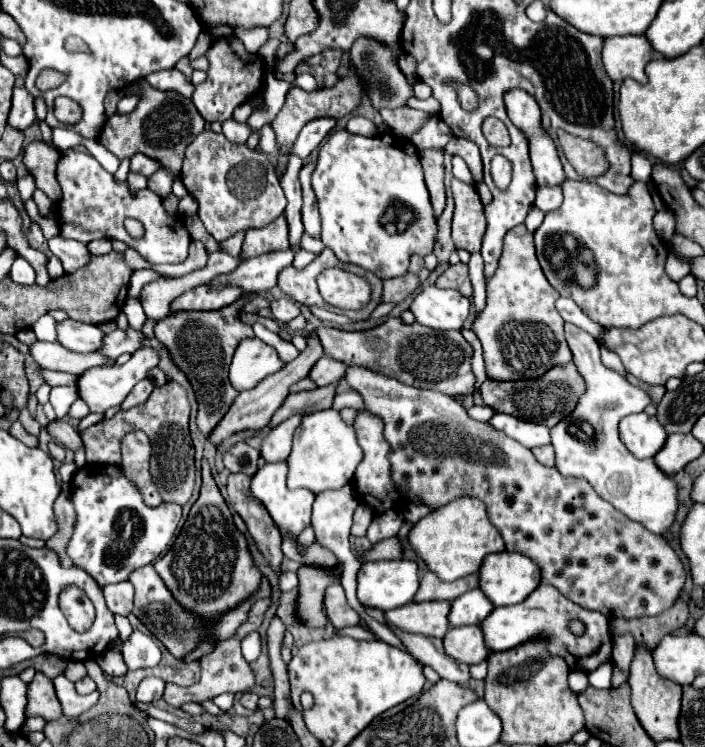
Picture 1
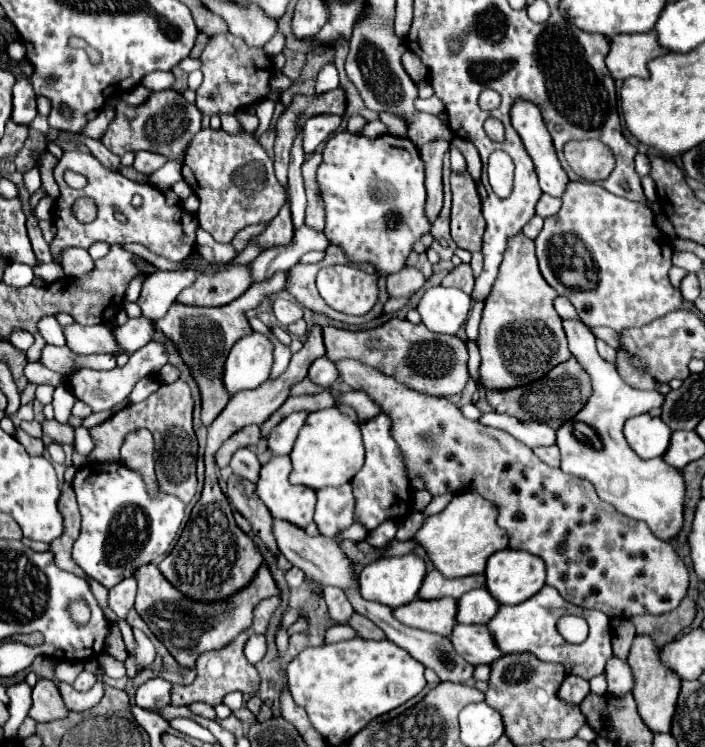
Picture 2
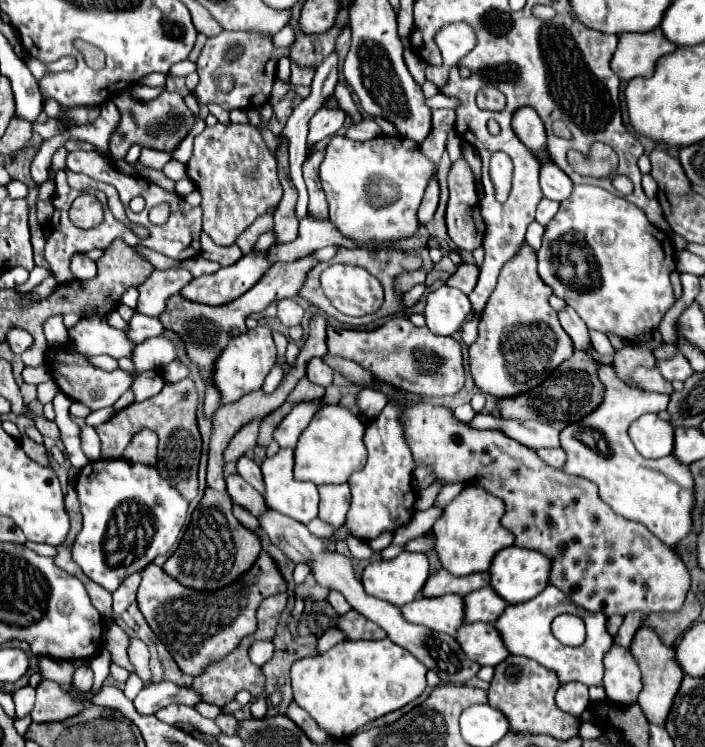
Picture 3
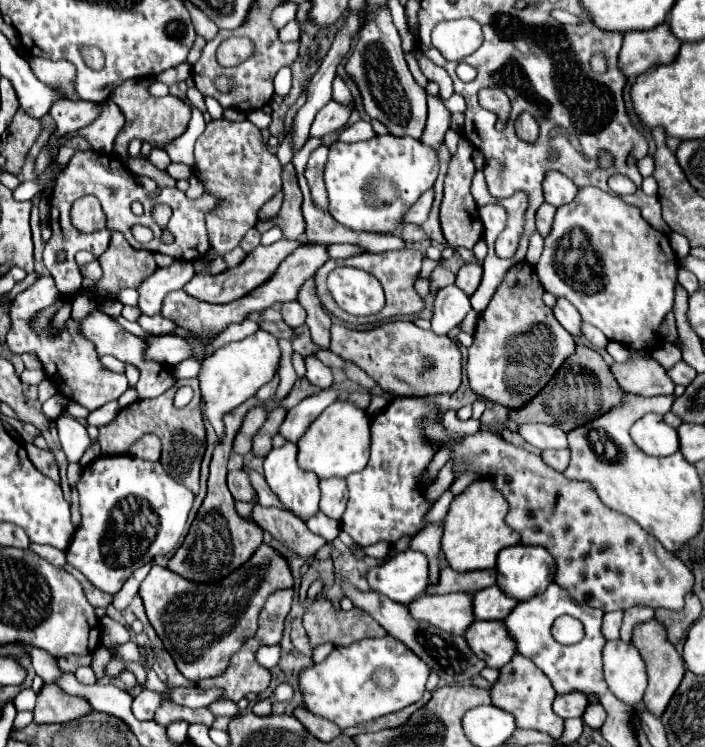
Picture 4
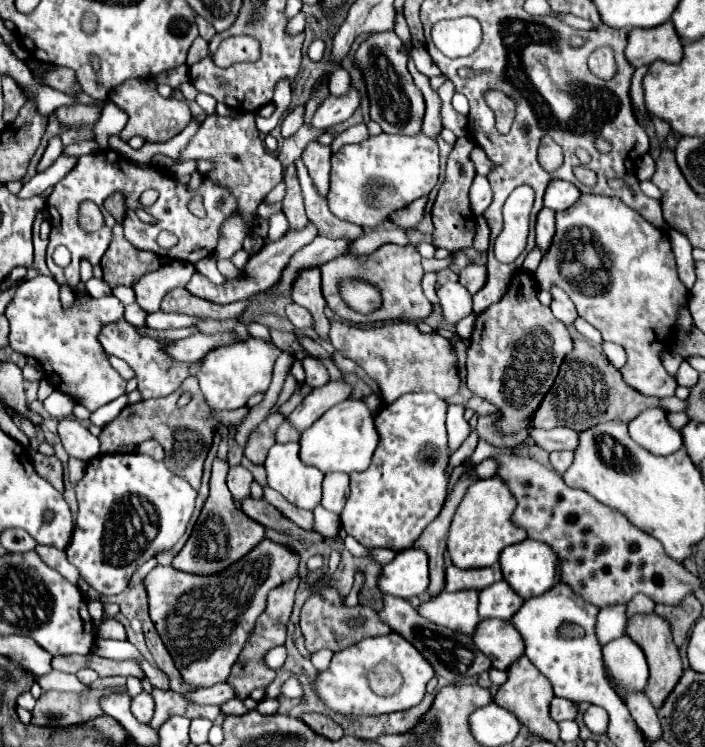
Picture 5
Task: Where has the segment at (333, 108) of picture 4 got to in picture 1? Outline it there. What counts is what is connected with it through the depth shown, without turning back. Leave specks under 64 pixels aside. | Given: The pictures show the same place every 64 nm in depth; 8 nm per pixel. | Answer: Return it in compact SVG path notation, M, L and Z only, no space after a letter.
M316 118L316 120L310 120L302 128L302 132L300 132L296 144L292 146L292 152L290 154L296 154L296 156L300 156L300 158L306 160L310 156L310 152L320 146L320 142L328 136L328 132L334 126L336 126L336 120L334 118Z

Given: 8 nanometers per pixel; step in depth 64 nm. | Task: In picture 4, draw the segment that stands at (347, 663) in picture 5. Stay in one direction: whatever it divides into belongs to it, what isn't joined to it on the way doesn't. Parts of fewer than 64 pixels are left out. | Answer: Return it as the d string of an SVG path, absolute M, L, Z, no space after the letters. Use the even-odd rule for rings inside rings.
M392 636L384 638L366 638L348 648L334 648L332 654L322 664L312 664L300 674L300 690L306 702L306 708L316 714L336 722L342 730L374 720L378 716L386 716L398 712L414 702L418 702L424 694L426 680L430 676L430 668L400 640ZM378 668L390 668L396 676L396 686L392 690L380 690L372 674Z

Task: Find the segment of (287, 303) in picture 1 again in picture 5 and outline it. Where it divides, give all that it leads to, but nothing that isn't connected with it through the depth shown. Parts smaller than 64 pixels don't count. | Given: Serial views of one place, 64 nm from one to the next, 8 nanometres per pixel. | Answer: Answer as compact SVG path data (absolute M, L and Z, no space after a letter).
M294 302L286 306L286 316L288 316L290 322L296 326L296 330L306 330L306 328L312 328L312 326L314 326L312 314L310 314L306 308L302 308L302 306L294 304Z

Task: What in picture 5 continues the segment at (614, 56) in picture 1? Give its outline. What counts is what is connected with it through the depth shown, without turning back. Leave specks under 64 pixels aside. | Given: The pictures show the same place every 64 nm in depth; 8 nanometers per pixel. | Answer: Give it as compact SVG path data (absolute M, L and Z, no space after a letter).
M664 22L654 28L632 28L628 32L626 56L634 66L650 64L654 60L680 62L682 40L676 36L672 22Z

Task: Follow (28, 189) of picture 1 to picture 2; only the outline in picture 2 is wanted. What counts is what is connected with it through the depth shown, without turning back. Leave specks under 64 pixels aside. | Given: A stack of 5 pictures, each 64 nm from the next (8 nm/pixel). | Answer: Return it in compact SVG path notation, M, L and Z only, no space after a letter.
M38 164L34 168L30 168L26 174L24 174L24 184L30 192L36 192L40 186L42 186L42 180L40 180L40 170L38 170Z

